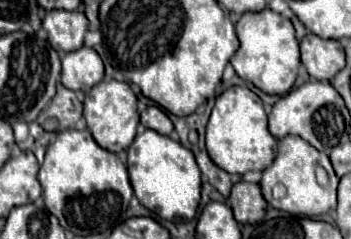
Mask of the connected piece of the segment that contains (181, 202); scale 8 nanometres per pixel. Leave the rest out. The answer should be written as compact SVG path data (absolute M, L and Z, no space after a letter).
M145 130L137 134L127 150L127 170L135 196L147 210L155 212L159 218L193 220L197 216L201 200L201 172L193 152L181 142L157 134L155 130Z

